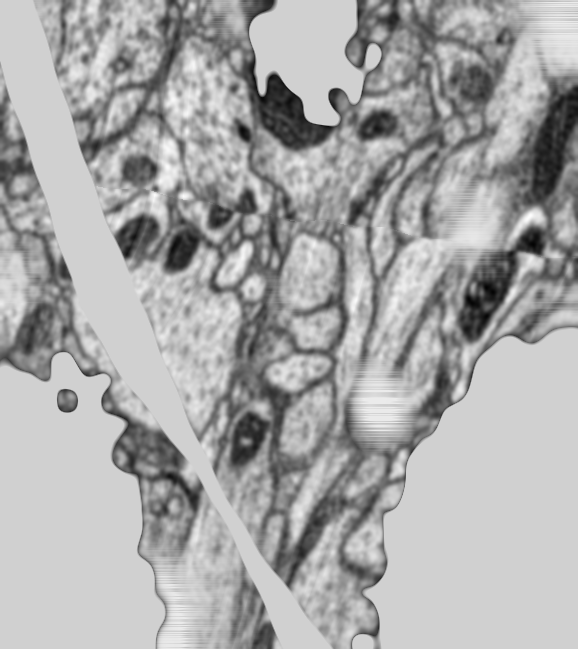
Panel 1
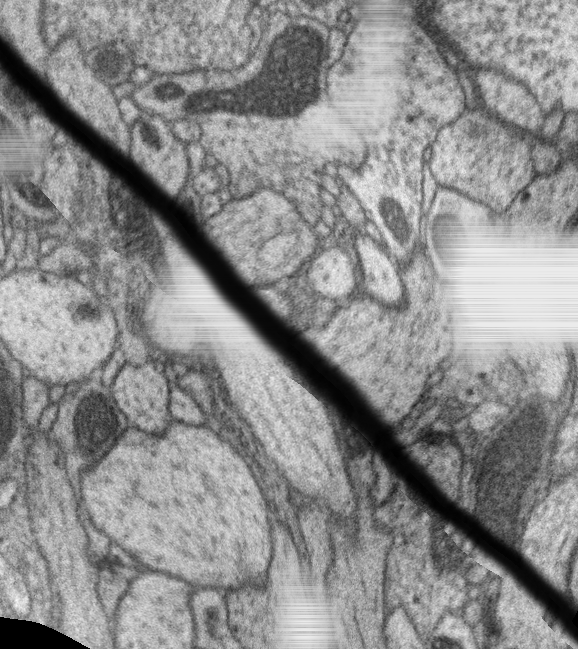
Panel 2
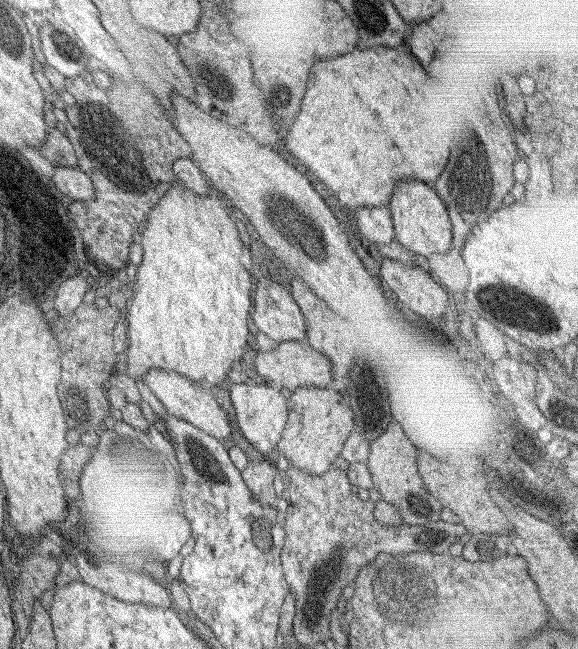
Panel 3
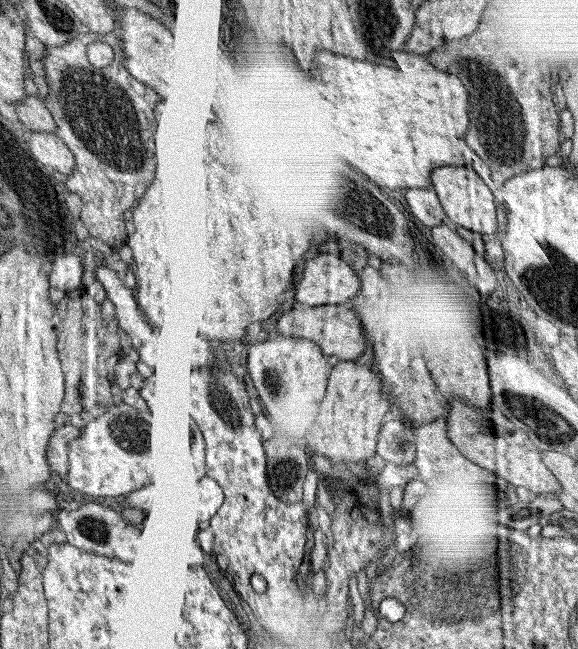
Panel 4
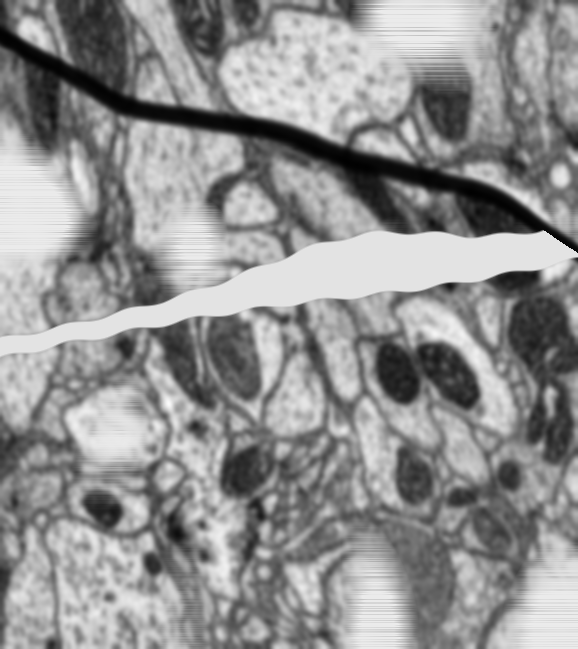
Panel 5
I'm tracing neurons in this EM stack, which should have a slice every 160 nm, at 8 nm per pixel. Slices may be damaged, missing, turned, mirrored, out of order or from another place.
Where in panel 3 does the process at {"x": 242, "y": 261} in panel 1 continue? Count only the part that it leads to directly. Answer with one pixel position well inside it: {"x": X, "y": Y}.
{"x": 183, "y": 398}

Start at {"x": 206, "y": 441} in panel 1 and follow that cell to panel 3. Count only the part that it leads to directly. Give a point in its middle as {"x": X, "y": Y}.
{"x": 189, "y": 172}

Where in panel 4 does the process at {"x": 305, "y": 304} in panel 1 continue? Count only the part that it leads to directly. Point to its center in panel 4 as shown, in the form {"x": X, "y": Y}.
{"x": 345, "y": 427}

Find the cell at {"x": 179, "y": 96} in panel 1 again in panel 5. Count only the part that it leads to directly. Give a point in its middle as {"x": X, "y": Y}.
{"x": 214, "y": 525}

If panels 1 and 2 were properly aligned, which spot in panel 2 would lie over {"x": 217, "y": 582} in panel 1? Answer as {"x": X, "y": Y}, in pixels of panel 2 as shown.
{"x": 353, "y": 555}

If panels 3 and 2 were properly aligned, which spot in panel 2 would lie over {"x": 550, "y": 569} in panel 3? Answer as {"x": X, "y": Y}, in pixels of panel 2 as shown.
{"x": 28, "y": 23}

